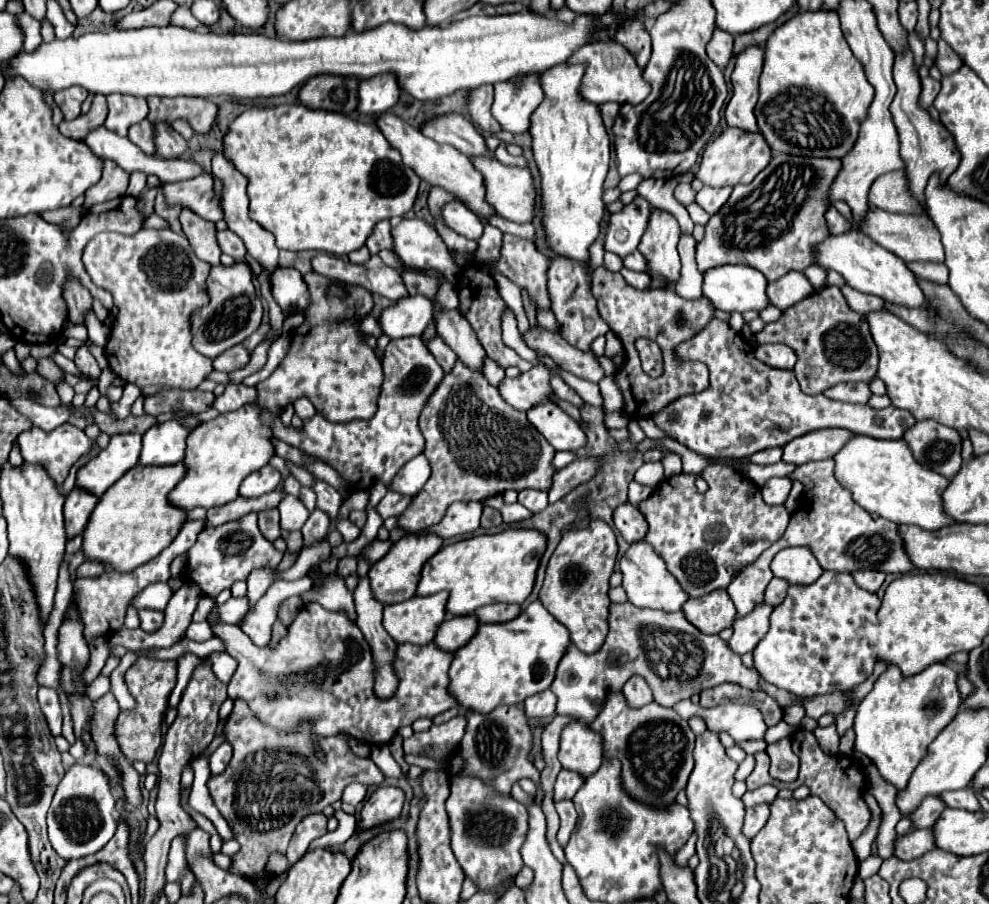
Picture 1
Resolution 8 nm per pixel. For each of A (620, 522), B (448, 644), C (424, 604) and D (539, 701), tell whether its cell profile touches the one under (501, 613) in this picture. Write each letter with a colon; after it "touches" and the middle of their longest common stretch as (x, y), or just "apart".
A: apart
B: touches (476, 618)
C: apart
D: apart

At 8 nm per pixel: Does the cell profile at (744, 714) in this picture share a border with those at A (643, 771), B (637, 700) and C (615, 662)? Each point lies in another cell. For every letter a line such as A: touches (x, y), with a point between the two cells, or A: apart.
A: touches (679, 714)
B: apart
C: touches (680, 701)

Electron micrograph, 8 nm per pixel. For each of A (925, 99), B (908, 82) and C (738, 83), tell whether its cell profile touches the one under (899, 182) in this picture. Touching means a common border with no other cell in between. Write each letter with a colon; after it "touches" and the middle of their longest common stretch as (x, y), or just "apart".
A: apart
B: touches (910, 188)
C: apart

